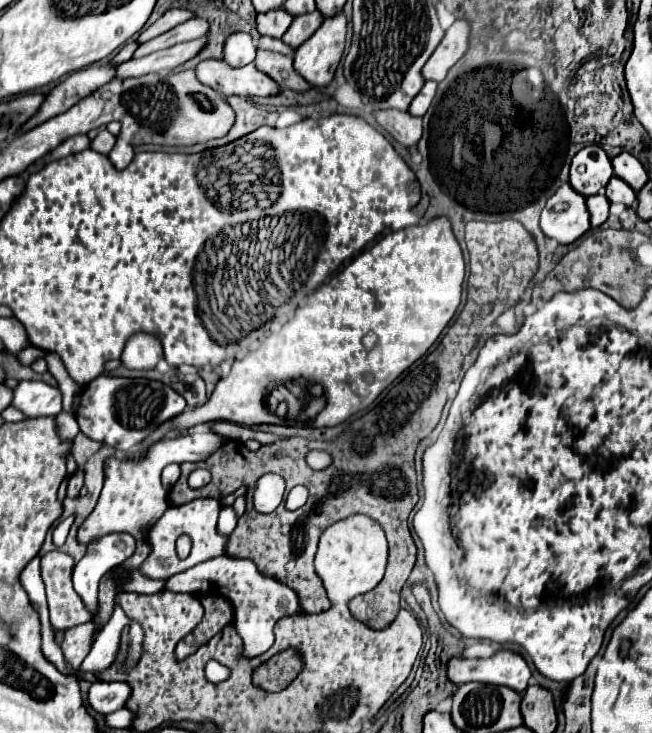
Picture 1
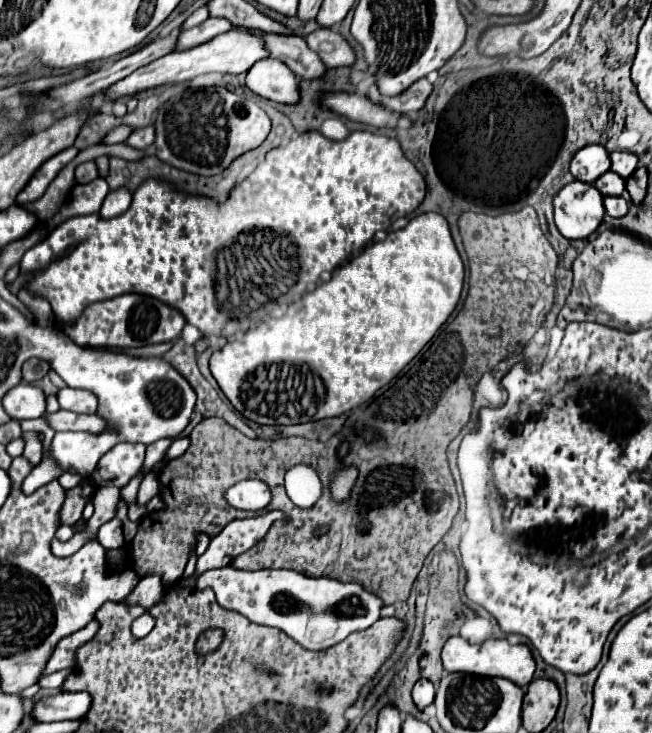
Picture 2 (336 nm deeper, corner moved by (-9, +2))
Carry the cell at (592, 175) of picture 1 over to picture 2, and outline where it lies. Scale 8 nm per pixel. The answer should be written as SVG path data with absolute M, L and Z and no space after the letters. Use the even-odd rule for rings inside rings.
M587 145L579 149L571 161L571 173L583 183L593 183L605 171L609 171L611 159L603 145Z

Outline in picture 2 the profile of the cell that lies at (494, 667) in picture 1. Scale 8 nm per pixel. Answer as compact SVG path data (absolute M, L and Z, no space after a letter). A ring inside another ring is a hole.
M449 637L449 641L443 647L441 659L443 659L443 667L451 673L465 671L465 673L475 673L475 675L485 675L485 677L503 677L503 679L513 681L519 687L527 687L535 673L535 661L531 657L529 647L511 645L507 639L487 639L479 645L473 645L463 637Z

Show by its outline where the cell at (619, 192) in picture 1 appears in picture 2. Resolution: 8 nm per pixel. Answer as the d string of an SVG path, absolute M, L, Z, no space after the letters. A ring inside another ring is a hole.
M607 171L593 183L601 195L621 195L625 191L625 179L621 179L617 173Z

